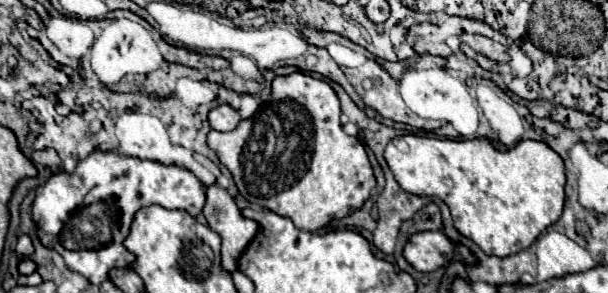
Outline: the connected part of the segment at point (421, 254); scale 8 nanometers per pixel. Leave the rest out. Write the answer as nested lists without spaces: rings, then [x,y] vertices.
[[[441,231],[415,233],[403,247],[403,257],[407,259],[407,263],[423,273],[443,267],[457,255],[463,263],[475,263],[467,247],[453,245]]]

